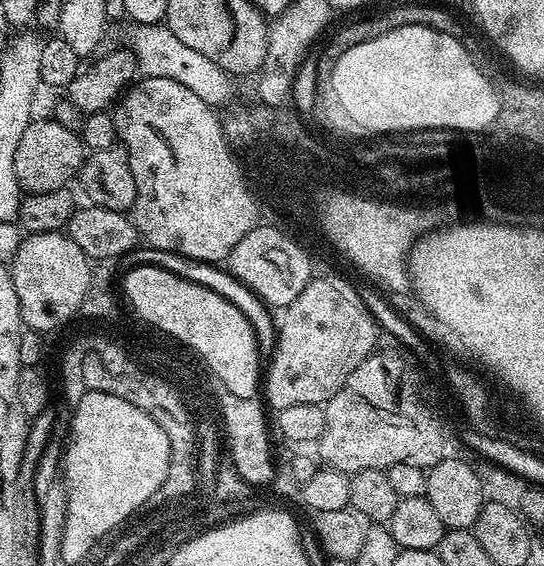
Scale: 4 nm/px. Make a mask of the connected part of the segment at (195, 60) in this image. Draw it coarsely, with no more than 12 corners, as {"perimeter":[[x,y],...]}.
{"perimeter":[[134,25],[144,77],[175,80],[207,104],[230,91],[213,61],[168,26]]}

